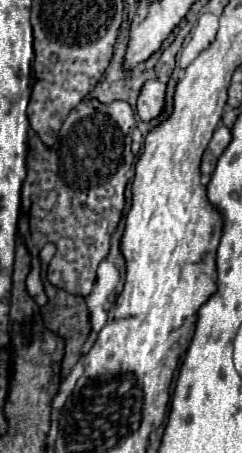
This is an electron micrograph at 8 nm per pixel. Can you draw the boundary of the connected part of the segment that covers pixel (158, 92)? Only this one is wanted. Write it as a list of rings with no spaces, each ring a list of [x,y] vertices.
[[[150,80],[144,84],[144,90],[140,94],[138,114],[144,122],[150,122],[158,118],[164,110],[164,98],[166,98],[166,84],[158,80]]]

